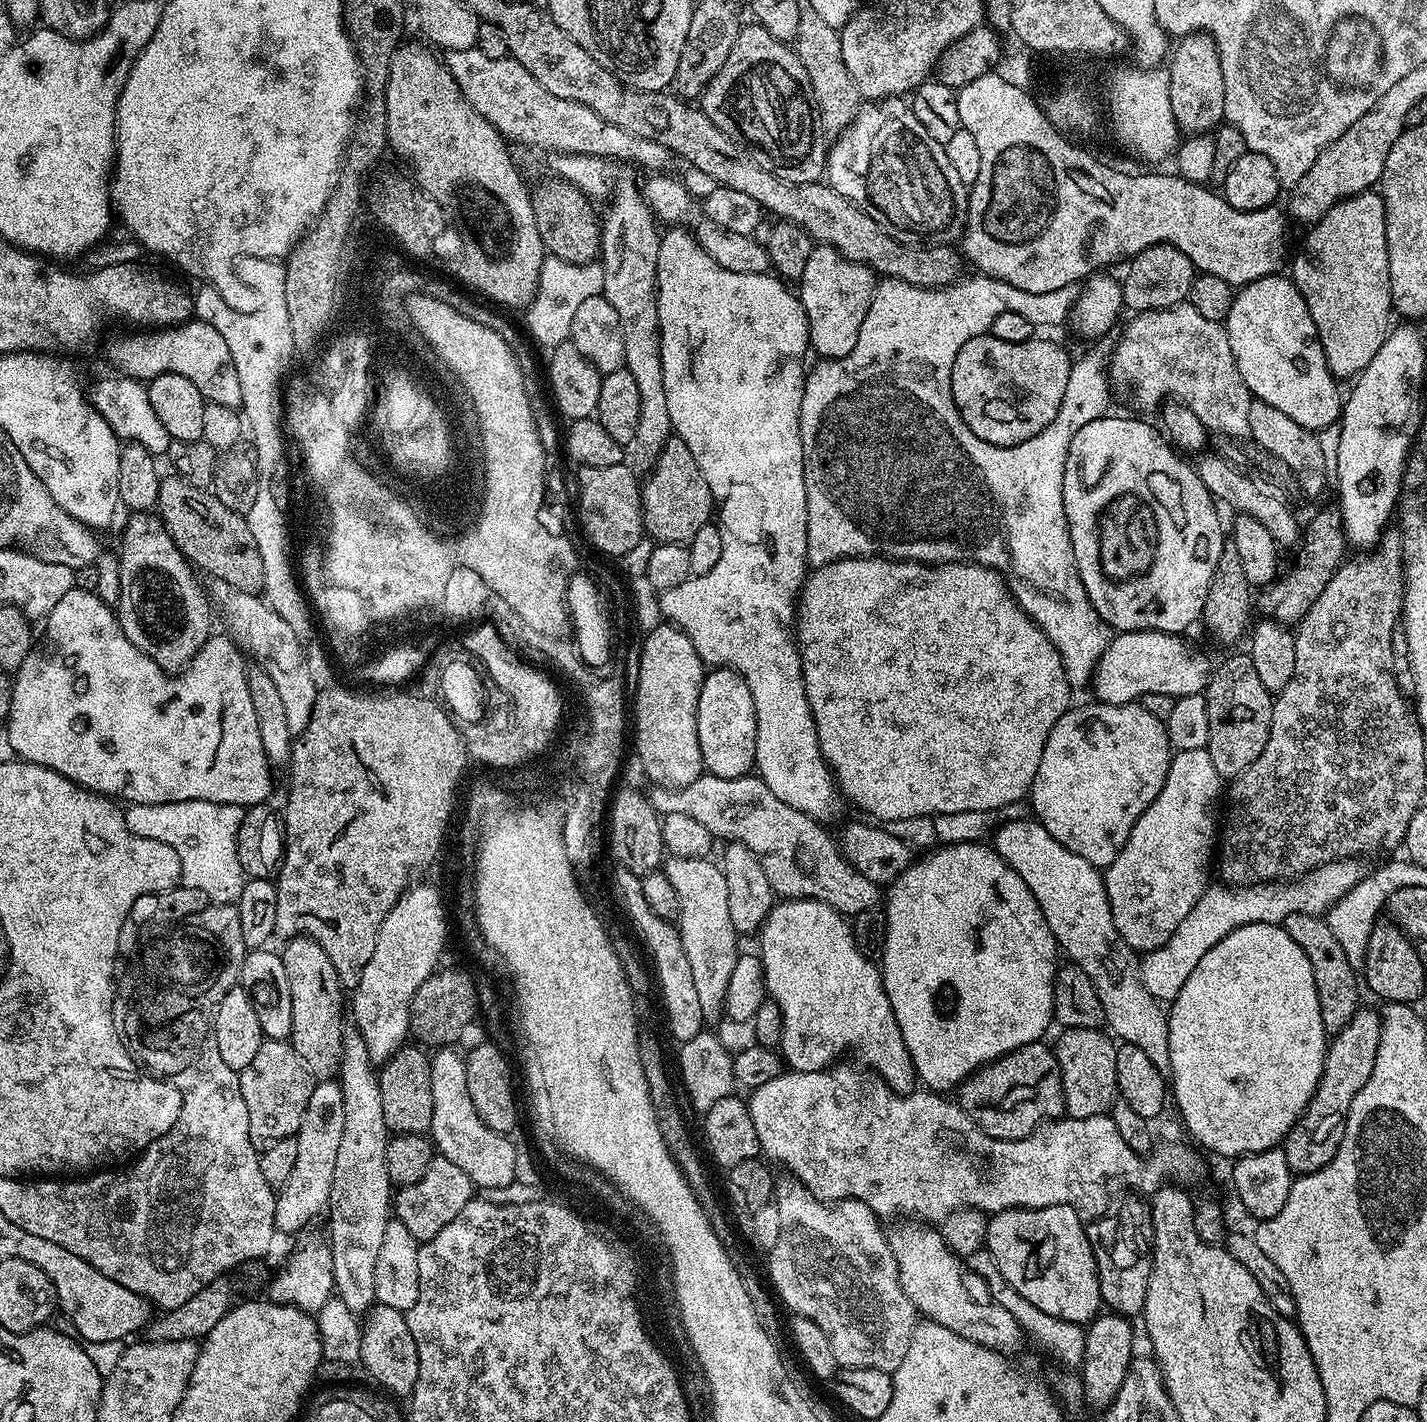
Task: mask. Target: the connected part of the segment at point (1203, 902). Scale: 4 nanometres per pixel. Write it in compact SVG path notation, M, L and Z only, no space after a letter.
M1335 860L1315 868L1306 876L1301 876L1291 882L1273 882L1270 884L1250 884L1246 888L1225 886L1223 883L1213 883L1202 898L1186 914L1182 926L1178 926L1176 933L1158 950L1143 953L1140 962L1140 973L1146 990L1150 990L1157 1002L1171 1002L1178 998L1178 990L1186 986L1186 978L1194 971L1194 966L1202 962L1202 958L1226 934L1238 930L1242 926L1251 924L1283 925L1290 914L1314 914L1324 916L1350 889L1366 875L1365 869L1360 869L1361 861Z

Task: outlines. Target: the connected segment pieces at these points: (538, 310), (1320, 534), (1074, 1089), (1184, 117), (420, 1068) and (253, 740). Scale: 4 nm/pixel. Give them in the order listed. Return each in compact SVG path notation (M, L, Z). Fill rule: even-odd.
M549 255L540 271L540 289L532 299L524 320L528 323L528 332L545 350L557 348L570 337L570 322L574 322L574 314L578 305L585 298L594 298L604 290L604 268L599 262L590 264L571 264Z
M1339 507L1324 508L1309 524L1305 523L1302 535L1295 549L1296 561L1288 573L1281 575L1263 589L1264 592L1255 597L1254 604L1257 609L1264 611L1265 617L1271 618L1285 626L1299 621L1306 615L1310 606L1326 590L1326 582L1340 569L1346 559L1346 537L1344 534L1344 520L1340 517ZM1300 548L1300 549L1299 549ZM1284 576L1284 577L1283 577ZM1292 620L1292 621L1291 621Z
M1065 1028L1054 1043L1056 1061L1062 1074L1064 1111L1071 1118L1106 1116L1112 1111L1112 1103L1118 1099L1116 1091L1116 1049L1113 1037L1098 1028Z
M1206 32L1179 37L1171 49L1166 67L1170 74L1170 110L1174 112L1177 129L1184 134L1211 133L1224 120L1226 94L1214 38Z
M408 1042L384 1061L379 1069L382 1118L386 1118L389 1133L397 1136L422 1136L431 1129L434 1118L434 1094L430 1094L431 1065L429 1053L423 1047Z
M70 591L62 594L62 602L50 610L46 617L44 628L44 641L39 641L38 646L33 646L22 666L14 674L12 680L12 701L6 721L6 731L10 738L10 746L13 753L21 760L28 760L32 764L41 764L66 778L70 778L75 784L81 784L91 792L99 792L102 796L115 798L128 804L165 804L166 802L186 802L187 800L205 800L206 802L218 802L219 804L238 804L251 806L263 804L272 792L273 769L266 758L266 750L262 750L262 734L258 734L258 717L254 714L254 702L250 702L250 690L248 689L248 673L246 663L240 657L240 652L235 648L227 635L213 634L194 654L192 661L182 672L169 674L164 672L134 642L126 638L126 634L120 629L120 622L116 619L116 613L111 607L104 607L98 599L96 592Z

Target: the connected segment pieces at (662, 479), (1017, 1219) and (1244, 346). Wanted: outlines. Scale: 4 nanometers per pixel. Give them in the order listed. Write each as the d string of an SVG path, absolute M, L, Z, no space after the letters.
M669 436L658 459L660 461L656 464L656 473L653 474L652 481L649 484L645 483L640 490L640 504L644 508L644 531L649 537L653 536L653 541L662 544L687 545L688 541L694 538L694 534L698 534L698 530L702 530L702 526L713 519L712 491L706 478L702 478L702 470L698 470L698 462L694 462L694 454L690 454L686 442L682 442L679 436Z
M1013 1210L1011 1212L995 1213L988 1220L988 1234L986 1237L986 1249L993 1256L1002 1278L1005 1279L1005 1282L1010 1287L1013 1287L1022 1298L1026 1298L1026 1302L1034 1302L1034 1306L1038 1306L1038 1310L1042 1310L1042 1314L1050 1314L1054 1320L1065 1320L1077 1326L1084 1326L1095 1320L1102 1308L1100 1276L1096 1273L1096 1259L1092 1253L1094 1244L1093 1241L1088 1241L1088 1236L1084 1233L1083 1226L1085 1227L1082 1223L1082 1217L1071 1210Z
M1277 274L1258 278L1243 285L1235 293L1233 305L1230 306L1226 319L1226 327L1238 374L1242 374L1242 382L1246 382L1255 399L1274 406L1274 410L1282 410L1282 414L1294 418L1294 422L1298 422L1298 426L1303 428L1330 428L1339 421L1342 392L1340 396L1339 390L1336 389L1337 377L1333 376L1328 368L1322 342L1316 336L1314 318L1310 318L1310 310L1302 294L1287 275Z

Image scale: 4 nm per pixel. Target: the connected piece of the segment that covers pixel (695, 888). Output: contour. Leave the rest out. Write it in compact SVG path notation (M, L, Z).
M669 855L663 861L662 870L674 886L680 918L678 931L680 941L686 950L686 959L690 961L690 971L694 978L694 987L698 993L698 1003L702 1005L705 1025L716 1024L725 1015L724 999L730 986L730 974L738 959L734 922L730 922L730 909L726 903L726 878L719 863L705 858L682 858Z

